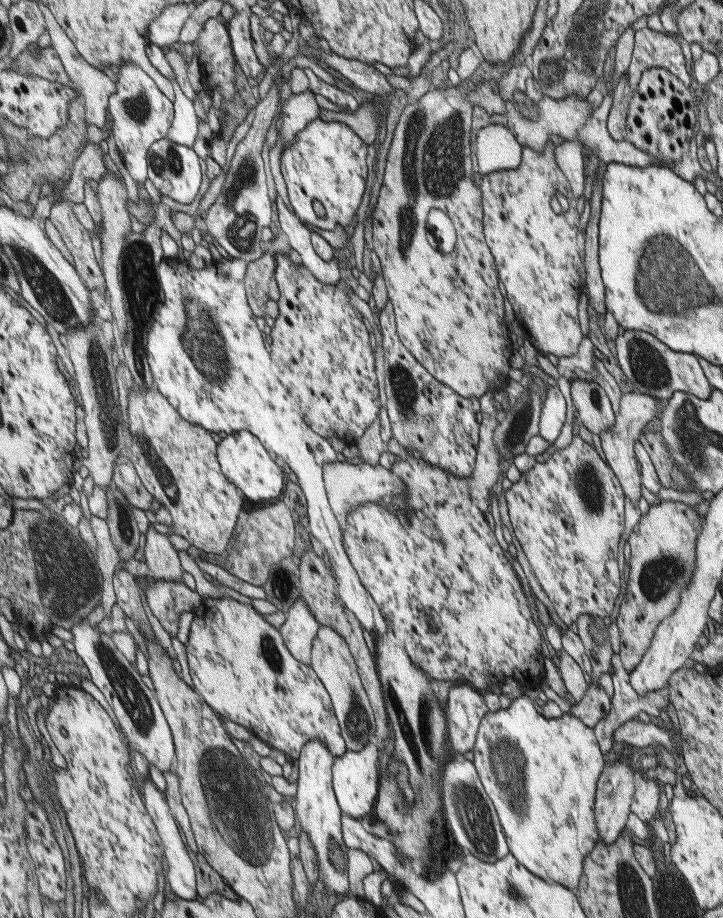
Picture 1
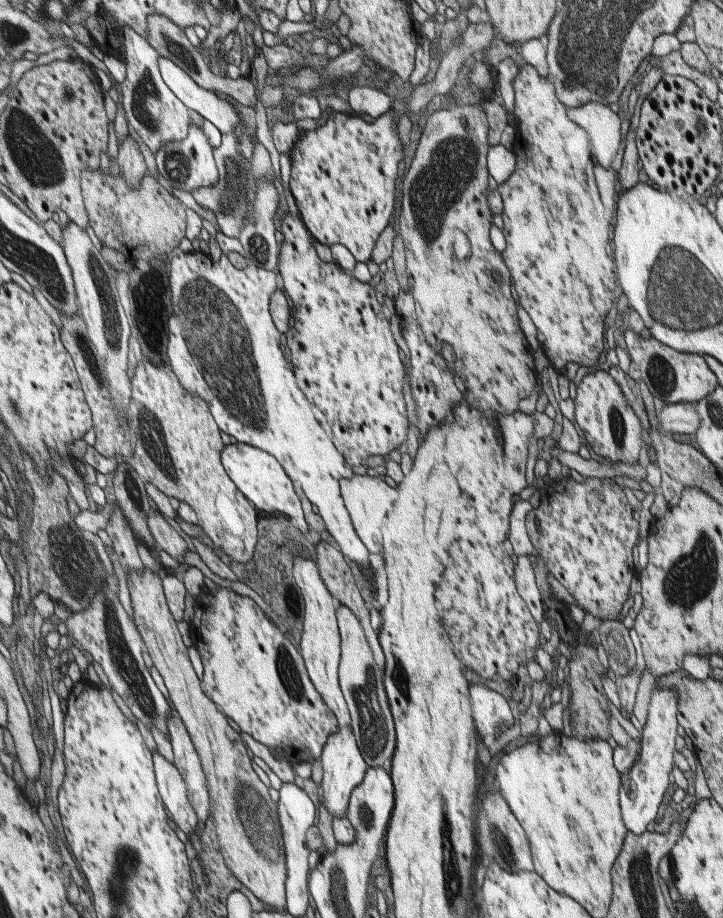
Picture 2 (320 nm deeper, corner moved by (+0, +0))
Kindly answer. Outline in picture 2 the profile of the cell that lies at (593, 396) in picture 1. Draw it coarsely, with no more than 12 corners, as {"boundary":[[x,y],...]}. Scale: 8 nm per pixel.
{"boundary":[[601,368],[575,389],[574,419],[599,457],[639,460],[645,430]]}

